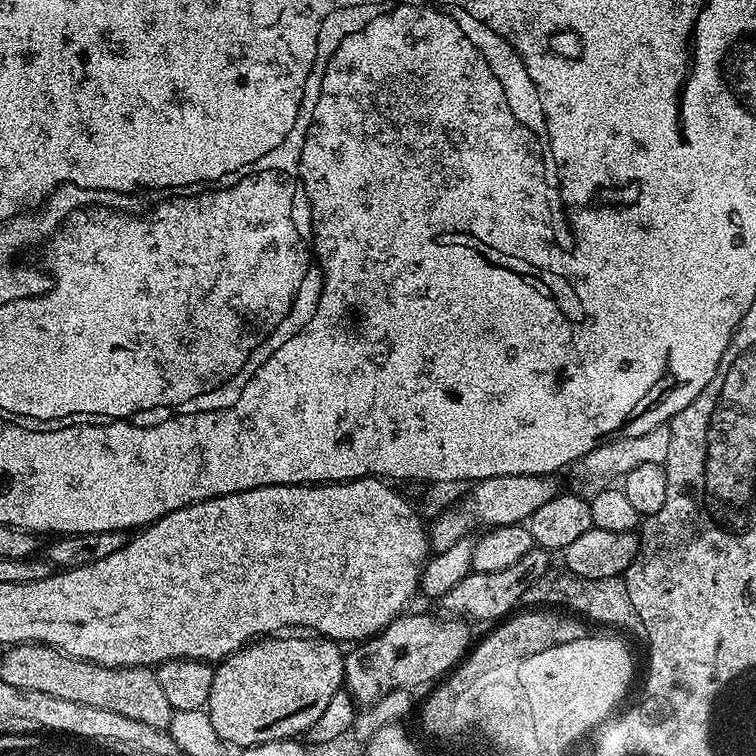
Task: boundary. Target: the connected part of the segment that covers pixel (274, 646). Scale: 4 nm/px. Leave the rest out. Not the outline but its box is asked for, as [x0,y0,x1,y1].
[206,638,345,750]

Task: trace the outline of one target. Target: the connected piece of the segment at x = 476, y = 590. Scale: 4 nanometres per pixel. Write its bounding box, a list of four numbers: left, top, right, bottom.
[439,547,550,621]

